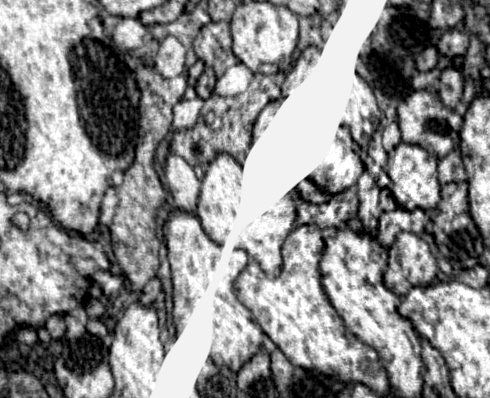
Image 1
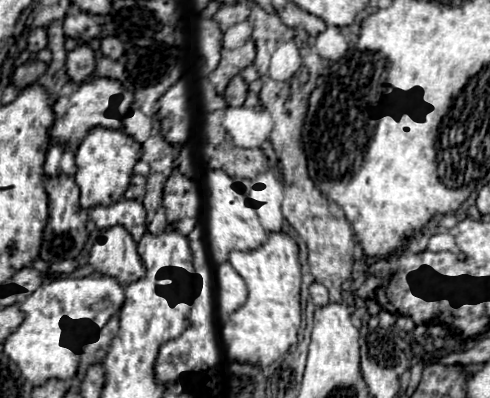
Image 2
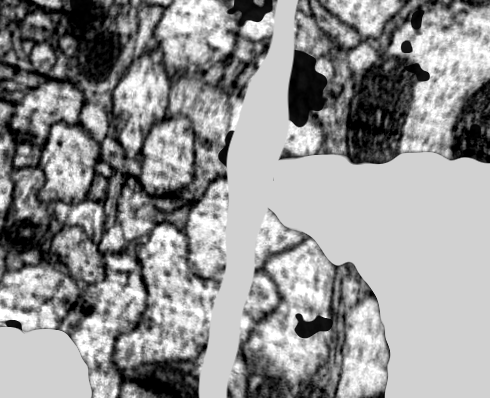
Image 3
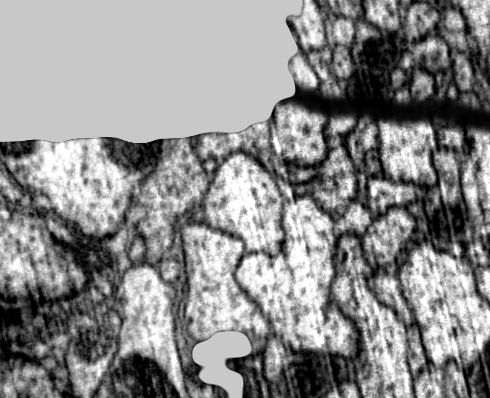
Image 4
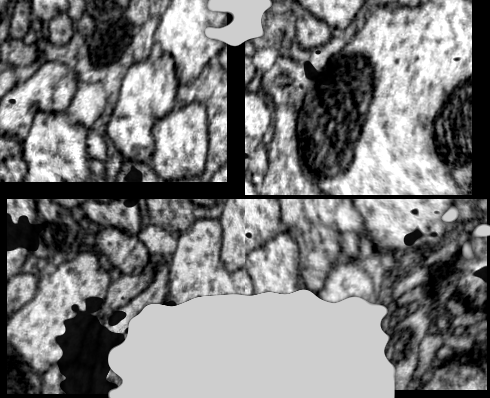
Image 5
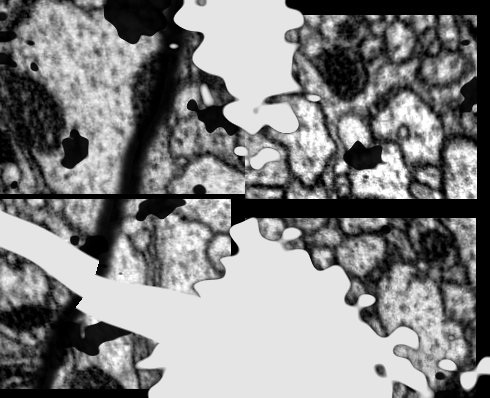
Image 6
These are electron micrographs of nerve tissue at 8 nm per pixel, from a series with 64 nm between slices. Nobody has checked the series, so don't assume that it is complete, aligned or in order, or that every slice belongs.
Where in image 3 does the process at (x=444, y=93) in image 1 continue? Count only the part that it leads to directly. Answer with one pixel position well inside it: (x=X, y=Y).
(x=42, y=58)

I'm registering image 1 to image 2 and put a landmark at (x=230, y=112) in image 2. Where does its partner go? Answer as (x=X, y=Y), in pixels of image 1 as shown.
(x=207, y=98)

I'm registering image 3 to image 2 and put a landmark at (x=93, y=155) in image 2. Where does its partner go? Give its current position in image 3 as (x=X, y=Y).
(x=61, y=150)

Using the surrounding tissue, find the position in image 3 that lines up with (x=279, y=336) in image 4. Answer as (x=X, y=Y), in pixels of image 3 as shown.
(x=199, y=349)

